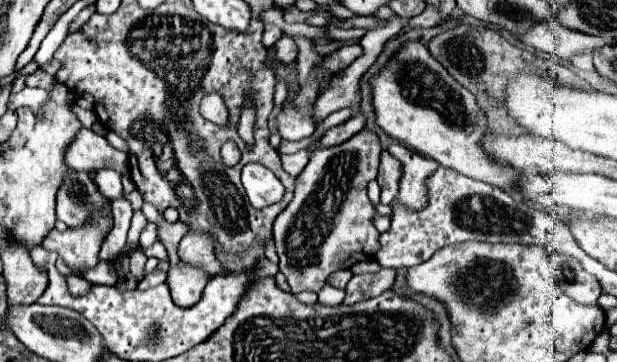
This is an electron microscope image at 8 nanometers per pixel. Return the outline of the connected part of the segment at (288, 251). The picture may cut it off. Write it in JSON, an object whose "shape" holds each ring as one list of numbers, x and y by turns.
{"shape":[[363,129,359,131,355,137,351,137,349,141,345,141,343,145,333,145,333,147,323,147,321,143,317,143,313,149,311,149,311,159,307,163,307,167,301,171,301,175,297,177,297,183,295,183,295,197,293,201,287,205,285,211,281,211,273,223,273,239,275,239,275,247,277,247,277,255,279,255,279,271,285,275,287,283,291,285,291,291,293,293,299,293,299,291,313,291,313,293,319,293,319,289,323,289,323,285,327,285,327,277,335,271,341,271,341,269,349,269,351,265,359,263,359,261,369,261,373,257,377,257,379,253,379,231,375,229,373,225,373,215,375,215,375,207,371,205,369,197,367,197,367,183,371,179,377,177,377,167,379,167,379,155,381,155,381,147,379,147,379,139,375,133]]}

